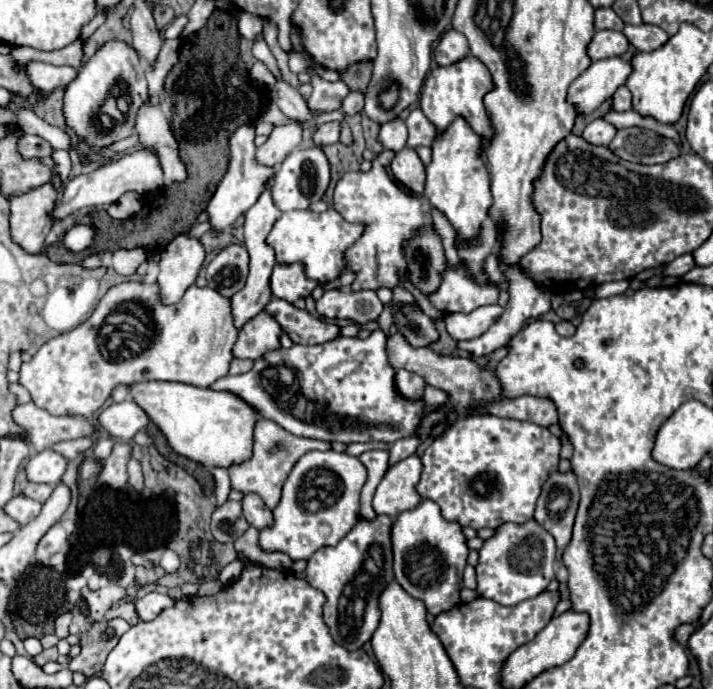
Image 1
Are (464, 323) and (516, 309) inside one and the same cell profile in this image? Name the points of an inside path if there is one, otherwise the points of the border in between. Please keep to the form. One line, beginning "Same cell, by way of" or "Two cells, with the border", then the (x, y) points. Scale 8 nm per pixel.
Two cells, with the border (459, 342), (474, 340), (485, 334), (504, 314), (504, 308)

